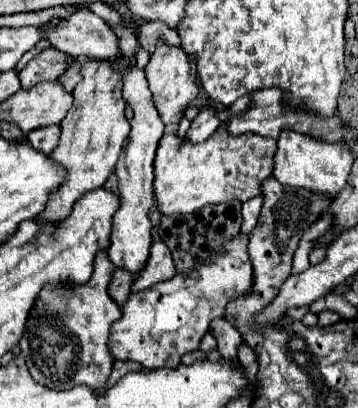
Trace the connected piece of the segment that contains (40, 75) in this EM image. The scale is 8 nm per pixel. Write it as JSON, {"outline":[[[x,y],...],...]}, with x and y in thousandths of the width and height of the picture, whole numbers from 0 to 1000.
{"outline":[[[131,115],[98,145],[87,145],[64,174],[53,174],[59,213],[81,218],[115,199],[154,199],[165,184],[176,184],[182,164],[198,164],[198,154],[209,154],[204,135]]]}

